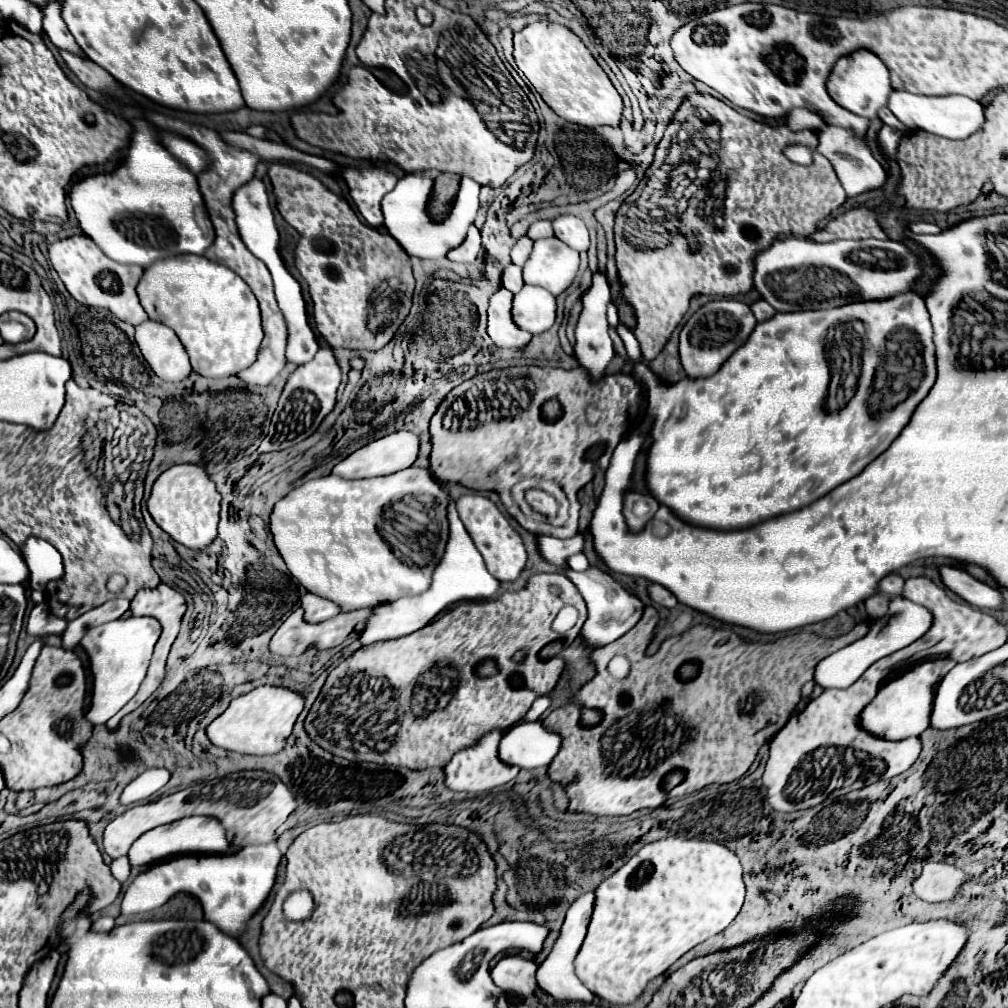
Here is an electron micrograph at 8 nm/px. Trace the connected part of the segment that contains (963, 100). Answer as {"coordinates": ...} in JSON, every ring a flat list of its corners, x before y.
{"coordinates":[[891,92,889,96,889,110,899,118,901,124,905,124,909,130,923,130,935,136,943,138,955,138,965,140,971,134,975,134,983,124,983,106,967,96,917,96,909,92]]}

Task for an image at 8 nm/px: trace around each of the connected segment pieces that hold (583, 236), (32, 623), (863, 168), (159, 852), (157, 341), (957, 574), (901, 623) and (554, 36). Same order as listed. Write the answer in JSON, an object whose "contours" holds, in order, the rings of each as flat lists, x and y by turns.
{"contours":[[[559,216,553,220,553,232,555,238,561,238,569,248,577,252,585,252,589,248,589,232,583,224,583,220,575,216]],[[47,601,37,604,31,614,29,614,29,620,27,620,27,634,29,636,46,636,46,635,61,635,66,627,67,621,58,617,53,616,51,618,50,608]],[[823,126,819,130,817,152,823,154,825,158,829,158,841,186,847,192,847,196,857,196,857,194,861,194,865,190,879,188,885,182,885,170,871,156,867,140,865,138,859,139,859,136,855,136,853,130,845,130,845,128,837,128,837,126]],[[189,816,145,832,143,838,137,838,137,842,133,842,133,846,127,852,127,858,131,868,143,868,143,866,149,866,151,862,157,862,175,854,223,854,225,848,229,848,229,842,225,838,225,830,219,824,219,820,209,816]],[[145,320,135,328,135,342,147,364,161,380,181,382,191,374,189,356,169,326]],[[945,566,945,586,951,588,957,596,961,596,965,602,977,608,989,608,989,610,999,610,1003,608,1003,596,997,588,979,582,965,570]],[[903,598,894,599,889,603,887,614,878,621,869,624,869,634,865,634,861,640,857,640,845,648,829,655,821,660,814,672,814,681,823,688,847,688,851,686,873,662,877,662,883,656,889,656,913,640,917,640,921,634,925,634,931,626,931,614,927,608,911,602,905,603]],[[533,22,531,26,515,32,515,62,527,80,535,86,547,106,567,120,583,128,619,126,623,100,603,68,595,62,585,44,565,26,551,22]]]}

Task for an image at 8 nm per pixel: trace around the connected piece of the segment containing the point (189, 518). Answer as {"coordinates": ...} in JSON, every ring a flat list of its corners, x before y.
{"coordinates":[[177,464,167,468,155,480,151,496,147,500,147,508,155,524,163,532,167,532,175,542,193,550,201,550,209,546,217,536,219,502,221,502,221,494,215,490,215,482,207,476,203,466]]}

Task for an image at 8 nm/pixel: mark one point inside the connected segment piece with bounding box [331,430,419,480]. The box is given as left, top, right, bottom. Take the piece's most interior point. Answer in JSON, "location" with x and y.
{"location":[398,451]}

